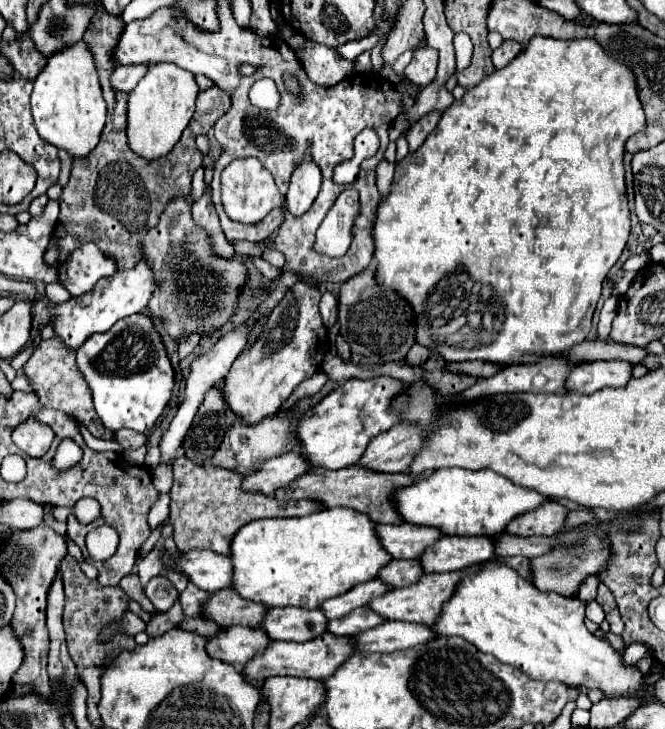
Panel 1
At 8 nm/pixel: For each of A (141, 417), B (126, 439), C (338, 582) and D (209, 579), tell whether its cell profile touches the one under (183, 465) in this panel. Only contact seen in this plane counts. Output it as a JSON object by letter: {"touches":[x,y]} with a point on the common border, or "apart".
{"A":"apart","B":"apart","C":{"touches":[249,523]},"D":{"touches":[207,550]}}

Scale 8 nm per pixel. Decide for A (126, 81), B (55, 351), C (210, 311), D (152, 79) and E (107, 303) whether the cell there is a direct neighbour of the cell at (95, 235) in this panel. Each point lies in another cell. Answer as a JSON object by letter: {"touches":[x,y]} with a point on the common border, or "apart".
{"A":{"touches":[110,80]},"B":"apart","C":{"touches":[157,221]},"D":{"touches":[138,153]},"E":{"touches":[131,267]}}

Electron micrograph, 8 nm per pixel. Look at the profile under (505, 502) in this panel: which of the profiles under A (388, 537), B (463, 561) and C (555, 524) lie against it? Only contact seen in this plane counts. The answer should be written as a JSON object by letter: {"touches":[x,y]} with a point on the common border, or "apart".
{"A":{"touches":[426,525]},"B":{"touches":[471,535]},"C":{"touches":[526,514]}}

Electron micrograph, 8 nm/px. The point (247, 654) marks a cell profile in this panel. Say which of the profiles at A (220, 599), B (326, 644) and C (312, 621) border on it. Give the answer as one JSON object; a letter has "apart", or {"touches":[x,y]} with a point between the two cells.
{"A":{"touches":[242,625]},"B":{"touches":[255,655]},"C":{"touches":[266,634]}}

